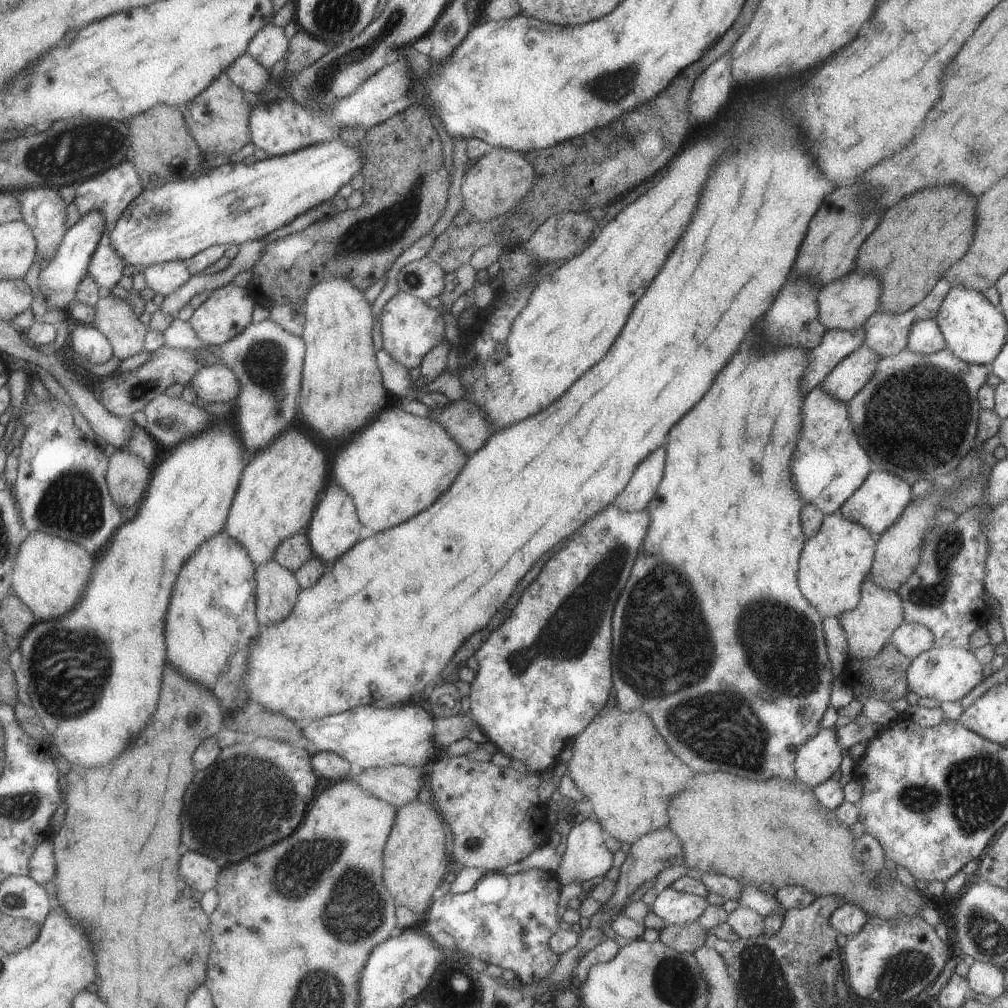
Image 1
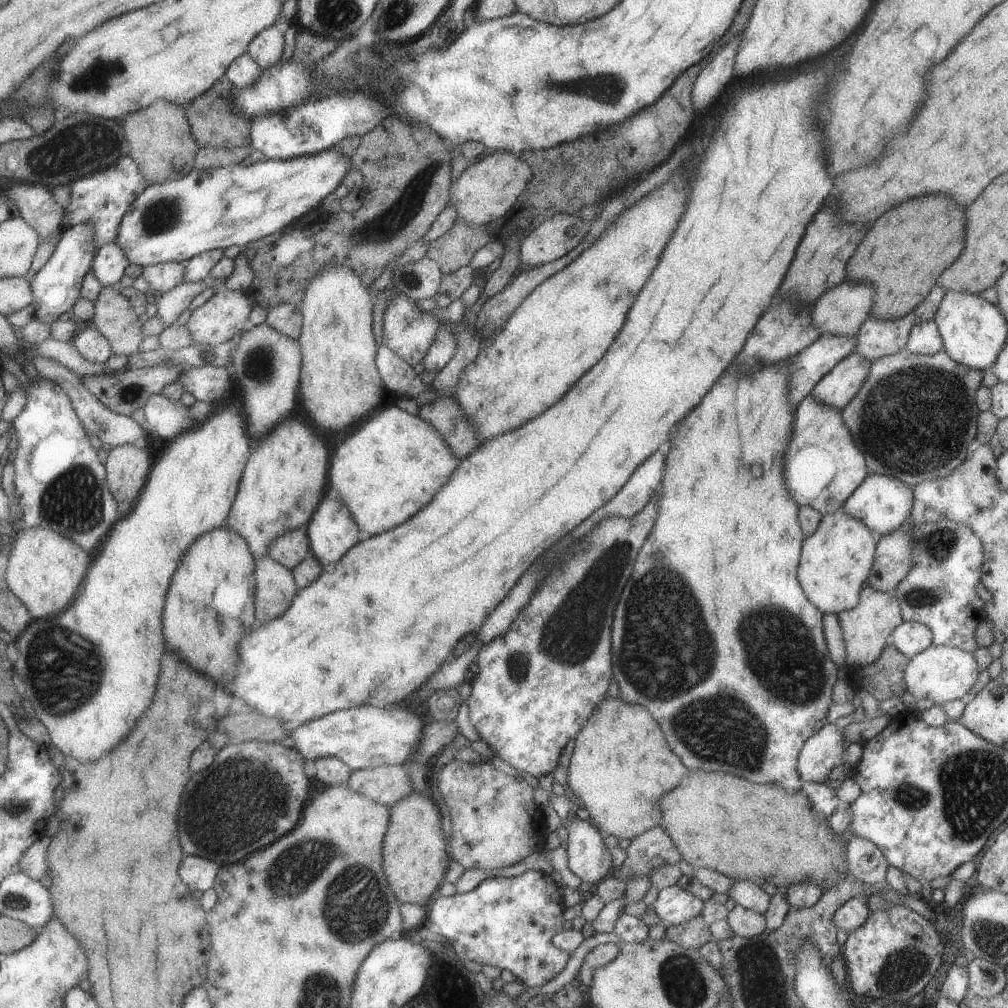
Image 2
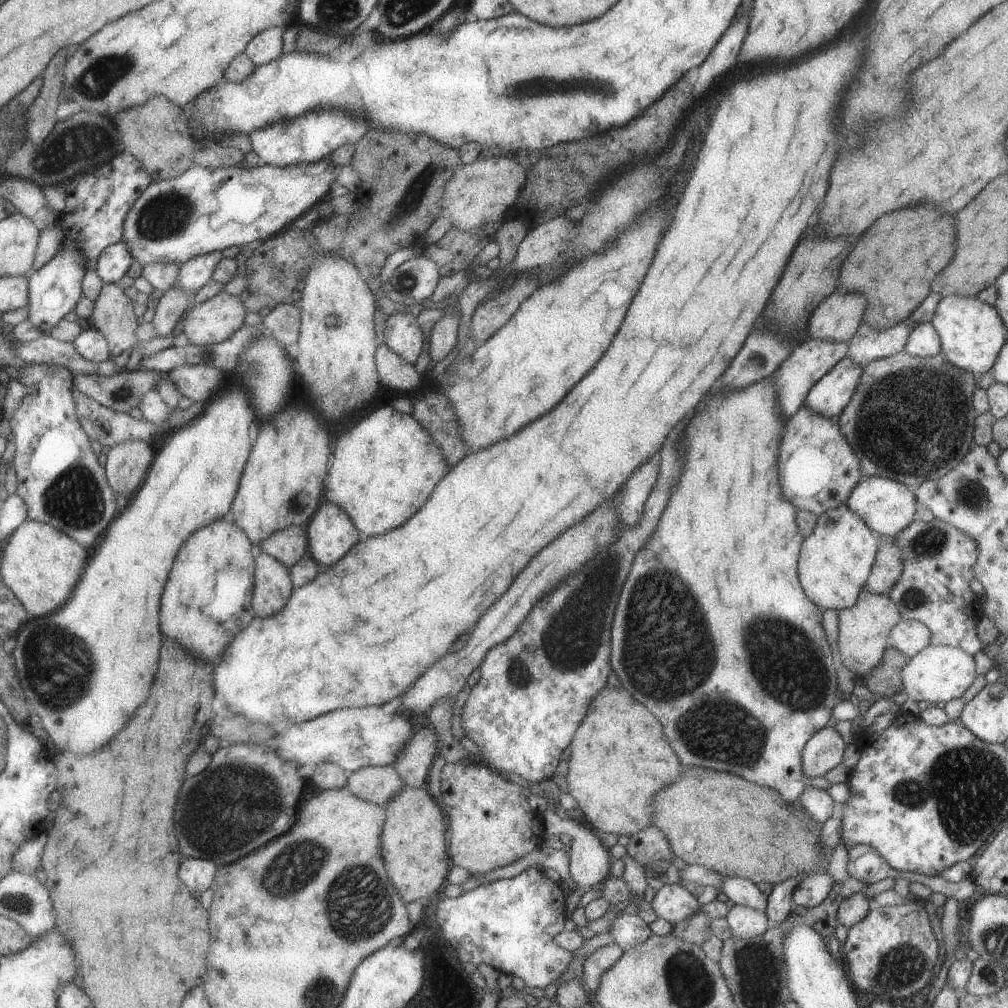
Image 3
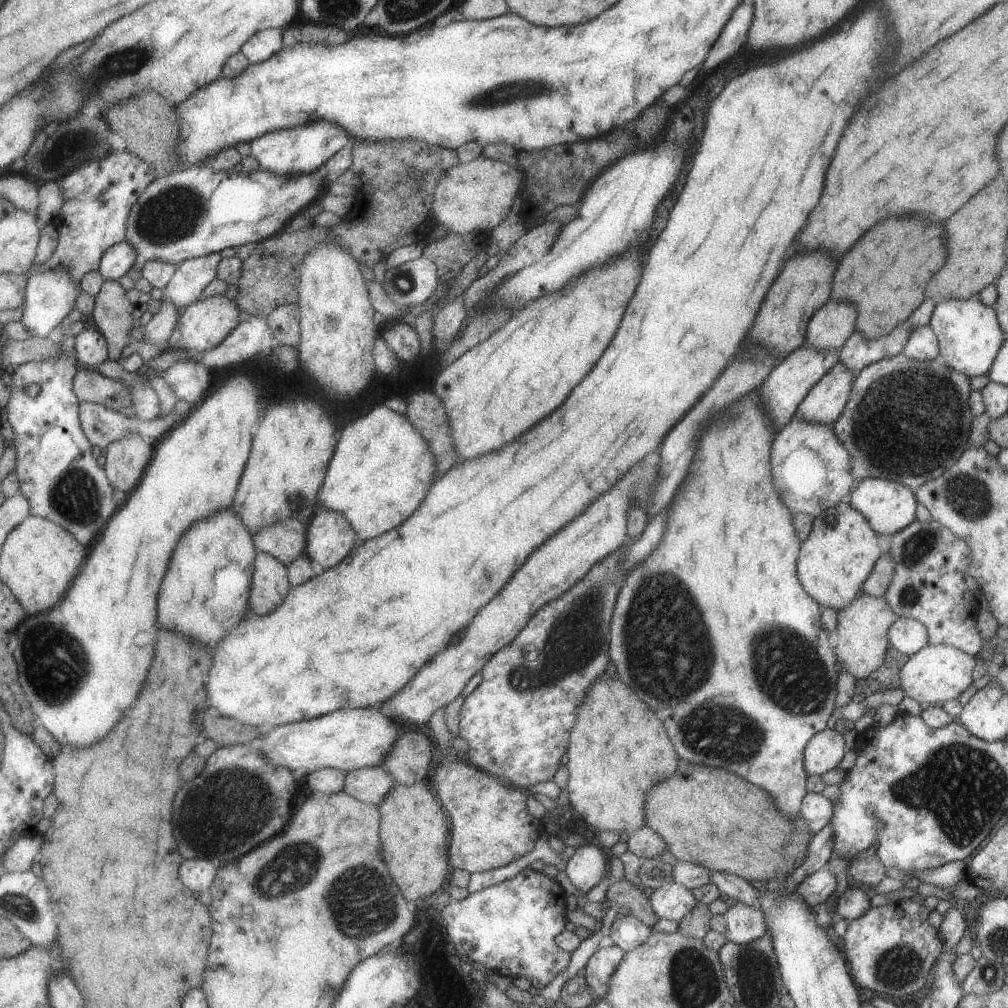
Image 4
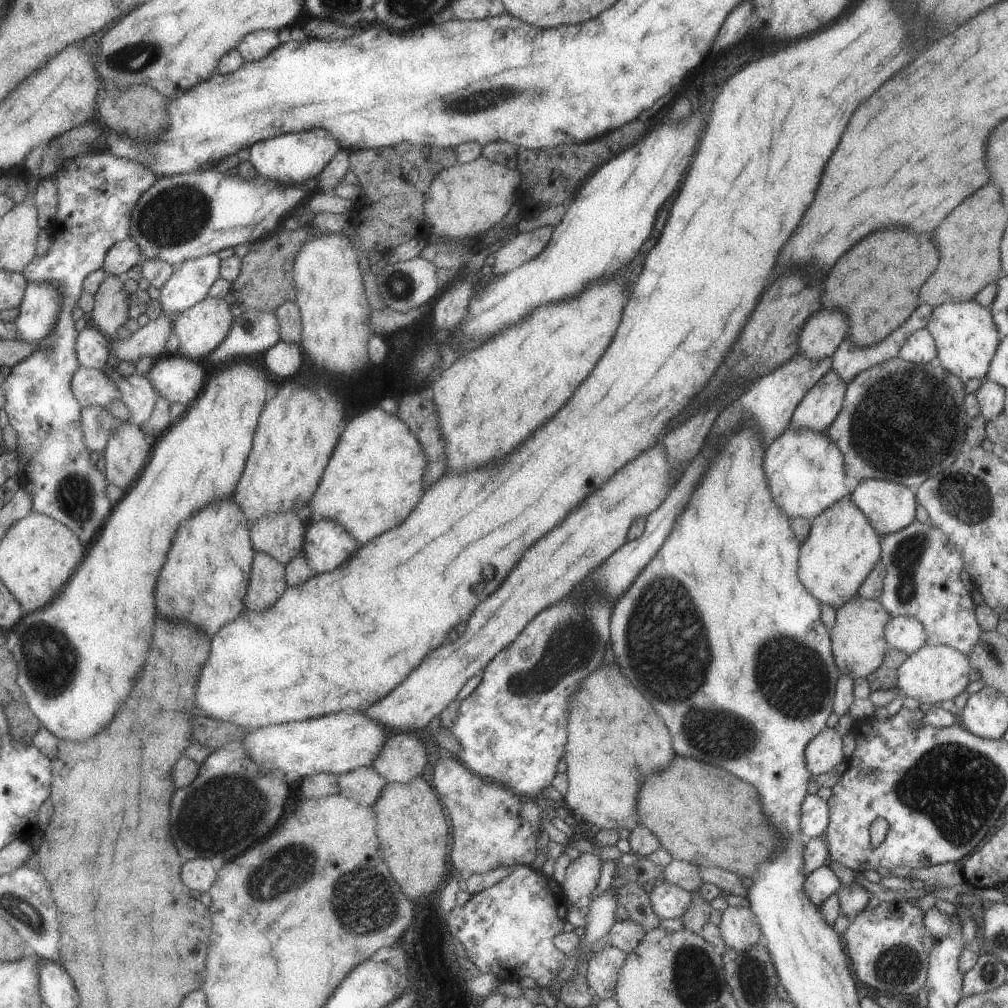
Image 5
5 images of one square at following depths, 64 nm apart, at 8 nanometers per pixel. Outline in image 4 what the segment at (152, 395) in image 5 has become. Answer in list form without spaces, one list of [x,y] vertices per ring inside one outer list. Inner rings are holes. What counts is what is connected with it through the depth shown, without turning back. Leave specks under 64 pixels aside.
[[[75,357],[76,370],[93,370],[107,376],[114,380],[122,380],[122,384],[126,384],[132,390],[134,402],[132,408],[136,413],[138,419],[154,420],[162,414],[160,402],[157,392],[150,386],[148,377],[142,371],[136,373],[129,373],[122,367],[121,362],[112,361],[109,358],[98,366],[88,366],[82,364],[80,358]]]

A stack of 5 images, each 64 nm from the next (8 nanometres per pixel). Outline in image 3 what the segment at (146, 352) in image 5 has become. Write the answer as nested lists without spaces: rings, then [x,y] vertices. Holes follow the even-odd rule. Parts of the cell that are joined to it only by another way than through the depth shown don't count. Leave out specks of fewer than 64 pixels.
[[[176,286],[163,294],[155,308],[155,317],[151,321],[156,328],[157,336],[166,336],[174,330],[176,322],[185,316],[194,296],[182,292]]]

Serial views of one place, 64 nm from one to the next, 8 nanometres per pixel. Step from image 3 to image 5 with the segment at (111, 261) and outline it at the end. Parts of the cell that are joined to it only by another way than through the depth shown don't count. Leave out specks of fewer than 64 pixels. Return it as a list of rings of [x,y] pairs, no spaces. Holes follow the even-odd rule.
[[[128,237],[126,240],[117,242],[110,248],[102,270],[107,276],[123,277],[133,266],[143,261],[143,254],[138,248],[138,244]]]

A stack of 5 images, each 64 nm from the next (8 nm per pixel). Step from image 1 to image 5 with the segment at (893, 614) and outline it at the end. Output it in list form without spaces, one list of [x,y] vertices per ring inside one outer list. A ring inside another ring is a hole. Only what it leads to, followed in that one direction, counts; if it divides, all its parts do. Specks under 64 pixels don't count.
[[[855,596],[846,604],[837,608],[836,622],[832,627],[832,652],[840,674],[853,679],[867,678],[883,663],[888,647],[884,628],[890,624],[892,616],[879,600],[868,600]]]

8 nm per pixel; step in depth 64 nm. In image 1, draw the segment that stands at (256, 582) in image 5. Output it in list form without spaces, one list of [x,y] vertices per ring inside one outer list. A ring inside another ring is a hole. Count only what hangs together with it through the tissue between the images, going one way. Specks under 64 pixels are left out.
[[[274,559],[256,568],[257,619],[261,627],[286,620],[298,602],[300,584],[295,572]]]

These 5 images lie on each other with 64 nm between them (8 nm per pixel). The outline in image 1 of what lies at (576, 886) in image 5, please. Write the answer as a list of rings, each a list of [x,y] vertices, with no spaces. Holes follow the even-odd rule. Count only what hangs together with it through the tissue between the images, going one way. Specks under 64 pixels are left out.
[[[591,817],[589,819],[578,818],[572,825],[568,838],[566,838],[566,852],[561,856],[558,869],[554,872],[562,885],[577,882],[582,884],[586,880],[604,877],[604,874],[612,868],[612,856],[614,851],[605,843],[607,835],[600,822]]]

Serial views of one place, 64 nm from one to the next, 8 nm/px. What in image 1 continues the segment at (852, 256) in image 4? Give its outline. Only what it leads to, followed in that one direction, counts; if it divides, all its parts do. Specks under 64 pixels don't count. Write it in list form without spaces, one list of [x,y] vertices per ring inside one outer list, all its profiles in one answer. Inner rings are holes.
[[[938,186],[914,192],[886,210],[878,228],[860,247],[856,264],[857,270],[874,270],[882,280],[879,310],[900,314],[928,296],[948,268],[974,244],[974,206],[976,198],[962,192],[962,188]]]

